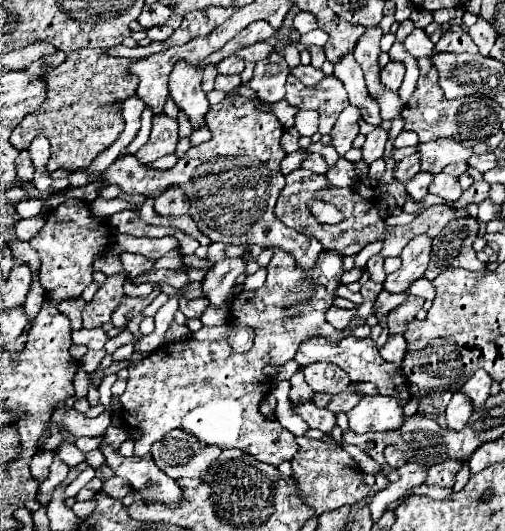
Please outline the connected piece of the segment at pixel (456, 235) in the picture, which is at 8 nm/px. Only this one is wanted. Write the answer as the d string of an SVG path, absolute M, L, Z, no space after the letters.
M472 217L454 219L448 227L434 237L430 265L424 273L426 279L438 277L448 267L462 267L468 271L486 269L486 263L476 259L476 251L472 249L474 239L478 237L478 221Z

